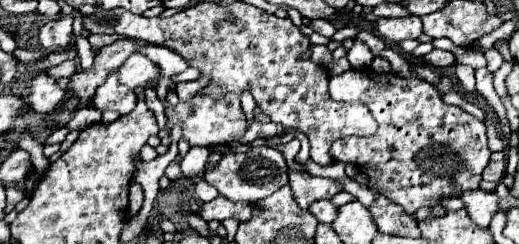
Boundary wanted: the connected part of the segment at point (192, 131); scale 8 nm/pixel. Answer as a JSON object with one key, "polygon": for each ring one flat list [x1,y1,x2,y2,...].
{"polygon":[[225,94,221,102,213,100,211,96,193,96,189,102,169,106,165,110,169,126,175,126,177,122,183,124,183,138,191,146,213,146,213,144,227,144,231,140,237,140,245,132,245,114,241,110,239,98,235,94]]}

